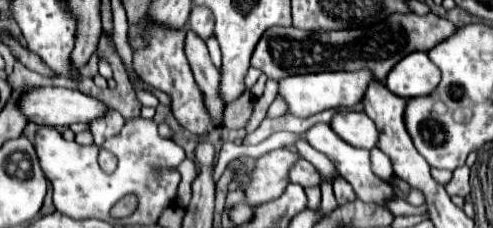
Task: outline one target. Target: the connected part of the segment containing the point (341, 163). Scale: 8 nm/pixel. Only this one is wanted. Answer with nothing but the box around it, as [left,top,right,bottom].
[305,123,395,205]

